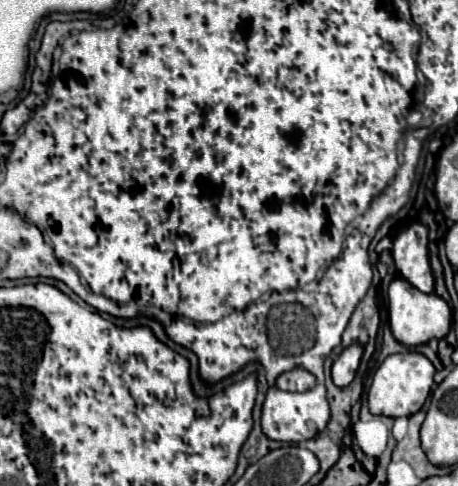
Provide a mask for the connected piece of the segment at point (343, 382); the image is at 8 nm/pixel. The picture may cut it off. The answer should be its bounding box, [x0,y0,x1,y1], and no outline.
[332,345,362,387]

